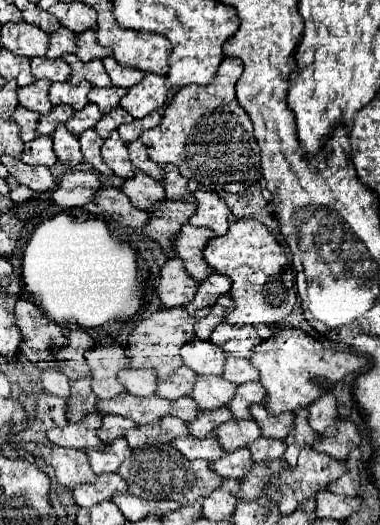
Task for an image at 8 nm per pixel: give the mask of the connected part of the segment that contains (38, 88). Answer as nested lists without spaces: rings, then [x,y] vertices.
[[[35,80],[29,86],[21,86],[17,90],[19,104],[25,106],[27,110],[33,110],[33,112],[39,112],[39,114],[47,114],[51,110],[51,102],[49,102],[49,96],[47,96],[49,84],[51,84],[49,80]]]

